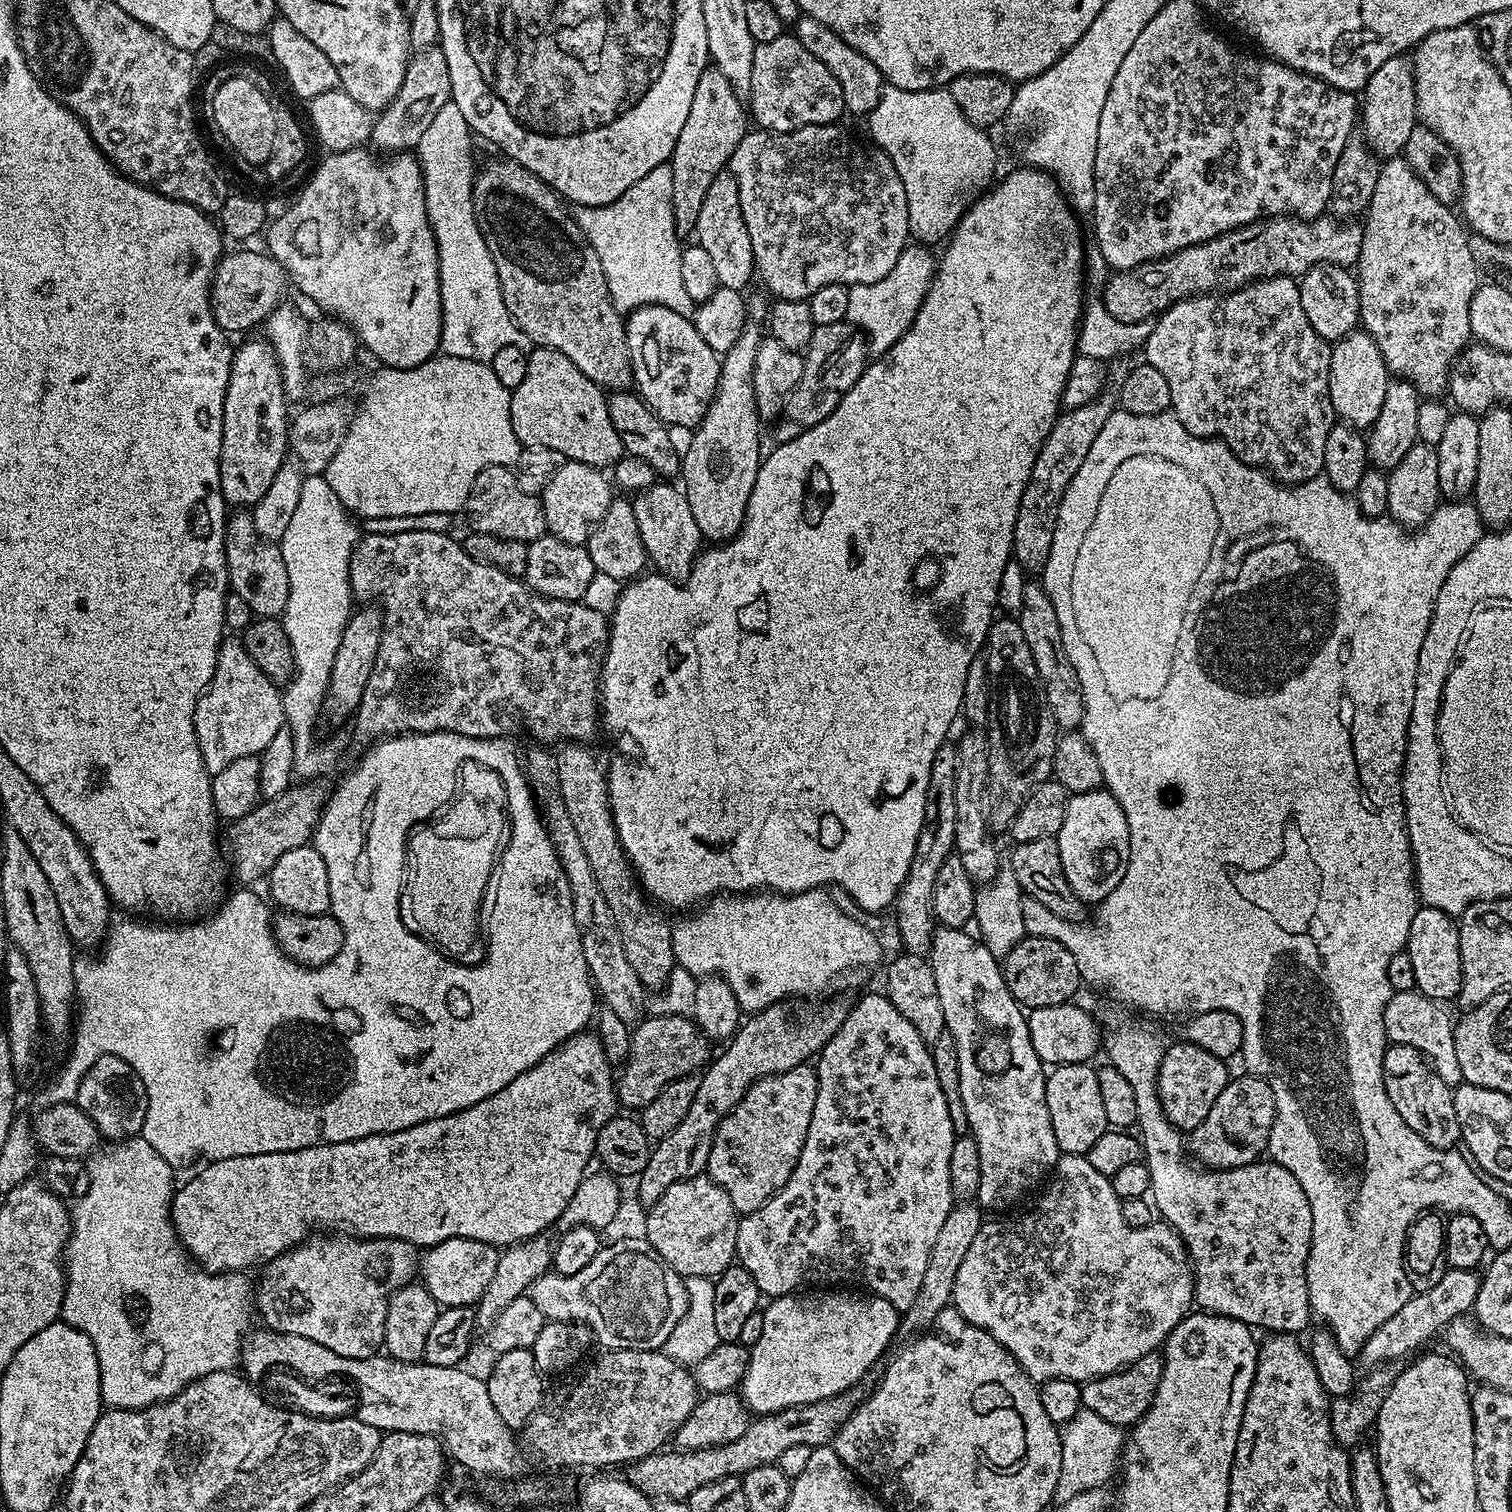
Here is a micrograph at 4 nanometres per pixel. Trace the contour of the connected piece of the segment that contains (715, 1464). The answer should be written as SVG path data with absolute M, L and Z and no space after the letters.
M859 1387L849 1388L847 1392L819 1400L813 1404L803 1404L801 1408L787 1408L772 1412L768 1416L753 1419L746 1434L729 1444L686 1452L683 1450L661 1450L653 1456L634 1460L626 1468L626 1479L635 1488L640 1488L653 1501L662 1499L687 1501L698 1486L718 1482L727 1476L743 1477L744 1473L758 1466L776 1464L782 1450L790 1446L810 1446L819 1448L835 1441L836 1431L847 1422L852 1411L860 1405L862 1392Z

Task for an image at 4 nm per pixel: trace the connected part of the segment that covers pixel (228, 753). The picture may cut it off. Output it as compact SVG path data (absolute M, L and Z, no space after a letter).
M225 639L218 650L208 689L196 699L194 710L194 730L208 773L222 770L222 766L234 762L234 758L259 756L285 724L281 689L254 666L254 658L246 654L239 639Z

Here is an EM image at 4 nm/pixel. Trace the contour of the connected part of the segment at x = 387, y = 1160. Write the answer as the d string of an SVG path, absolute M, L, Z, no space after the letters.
M577 1031L565 1044L560 1044L548 1051L542 1062L531 1064L530 1070L520 1072L518 1078L510 1082L510 1086L502 1086L498 1094L490 1094L490 1098L482 1098L482 1102L474 1102L474 1106L466 1106L464 1110L458 1110L449 1116L434 1118L430 1122L422 1122L406 1130L358 1138L354 1142L319 1144L293 1152L250 1154L205 1163L203 1165L205 1168L197 1176L190 1177L184 1185L181 1183L175 1189L175 1195L171 1200L173 1228L185 1252L206 1272L244 1272L255 1264L263 1265L273 1260L275 1256L280 1256L296 1245L303 1244L311 1233L308 1231L318 1224L341 1224L344 1227L341 1229L360 1238L405 1240L417 1246L441 1244L455 1236L459 1240L477 1240L493 1246L511 1246L522 1240L530 1240L534 1236L547 1233L549 1231L547 1228L559 1221L562 1210L566 1210L570 1198L574 1198L574 1190L578 1190L578 1186L589 1171L588 1163L593 1163L598 1130L602 1130L602 1126L606 1126L606 1122L610 1122L617 1112L614 1068L604 1056L604 1046L598 1036L591 1031Z

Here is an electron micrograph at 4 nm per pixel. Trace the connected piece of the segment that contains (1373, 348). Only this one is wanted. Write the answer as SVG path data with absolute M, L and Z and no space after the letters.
M1357 330L1331 345L1330 354L1330 402L1334 406L1337 417L1343 423L1351 424L1361 430L1371 429L1372 423L1378 418L1382 410L1382 402L1386 399L1386 386L1390 379L1390 373L1374 338L1370 338L1367 332Z

